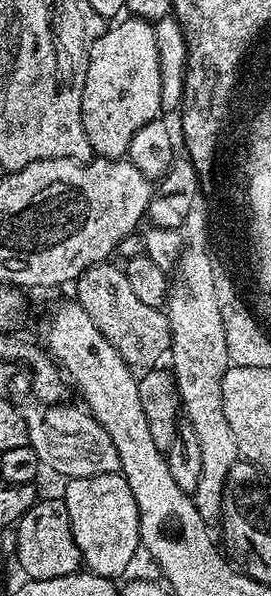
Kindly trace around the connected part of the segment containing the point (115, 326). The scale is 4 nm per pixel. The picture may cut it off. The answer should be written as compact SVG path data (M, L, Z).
M112 262L95 264L85 270L79 279L74 281L74 299L89 314L93 326L101 330L101 334L121 354L126 364L135 370L150 370L160 363L159 360L171 351L171 327L167 322L166 311L145 306L133 295L129 287L129 278L122 267Z

